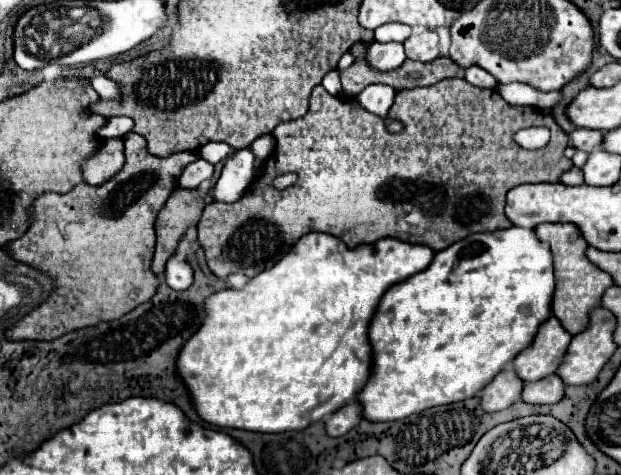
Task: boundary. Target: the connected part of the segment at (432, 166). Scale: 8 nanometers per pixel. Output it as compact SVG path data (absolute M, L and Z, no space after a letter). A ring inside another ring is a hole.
M443 79L429 87L397 91L389 115L405 123L403 133L389 133L383 127L383 121L363 109L355 97L331 95L323 85L315 85L307 115L275 127L275 149L267 159L263 173L255 177L249 191L231 205L211 201L203 209L201 225L197 223L197 229L201 227L199 243L205 249L209 269L221 279L235 271L255 277L273 267L283 255L287 255L287 251L291 251L299 237L309 231L331 233L343 239L349 247L375 243L375 239L381 237L395 237L409 243L423 243L433 251L441 251L471 233L511 227L503 211L505 195L511 187L521 183L555 183L573 167L573 161L563 155L563 149L569 145L567 133L557 125L553 115L545 115L537 107L509 105L495 89L479 89L465 79ZM531 125L543 125L551 129L551 141L543 149L529 151L515 143L513 135ZM289 171L297 173L299 181L283 191L275 189L271 185L273 179ZM415 209L427 217L427 231L423 235L405 233L397 223L403 211Z

